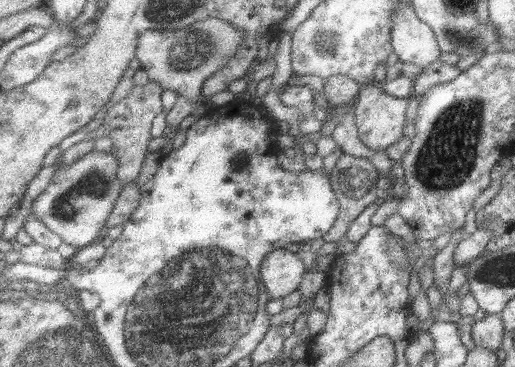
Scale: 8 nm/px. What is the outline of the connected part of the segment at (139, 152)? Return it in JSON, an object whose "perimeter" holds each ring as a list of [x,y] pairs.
{"perimeter":[[[150,80],[146,85],[134,85],[127,96],[120,99],[116,104],[109,108],[104,116],[102,125],[110,125],[113,128],[110,139],[114,143],[112,152],[119,158],[121,168],[119,177],[123,180],[124,189],[128,184],[138,178],[144,158],[148,153],[148,144],[153,138],[153,124],[155,118],[162,112],[162,92],[164,87],[157,82]]]}

